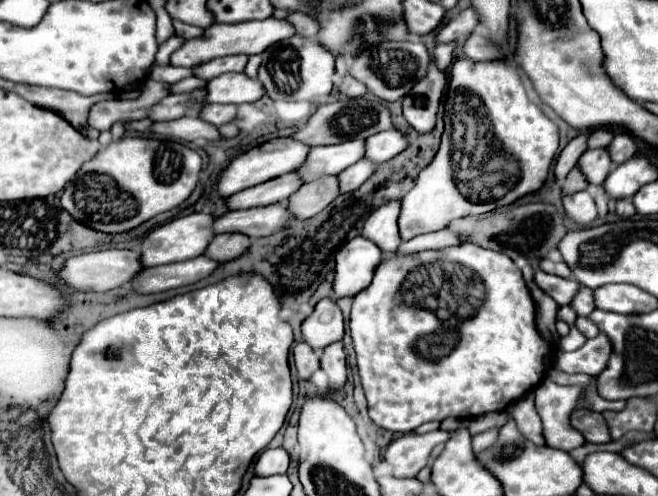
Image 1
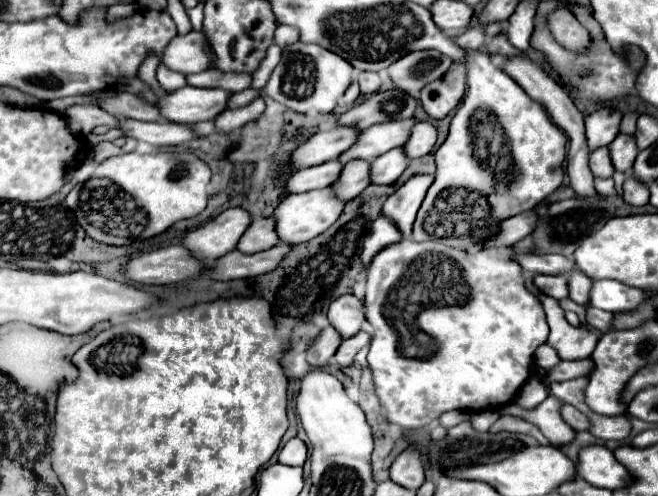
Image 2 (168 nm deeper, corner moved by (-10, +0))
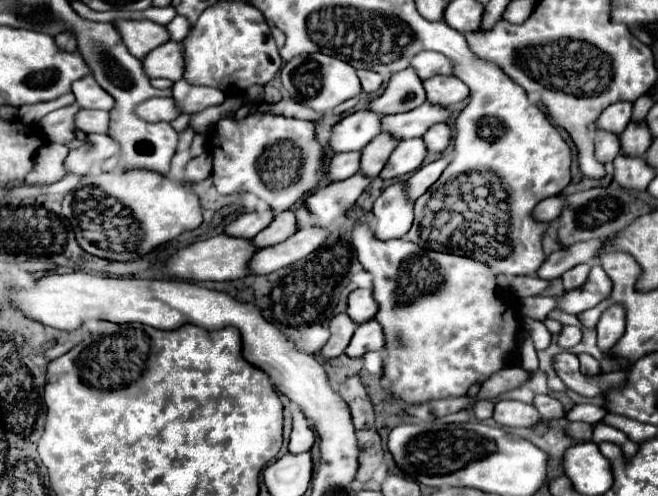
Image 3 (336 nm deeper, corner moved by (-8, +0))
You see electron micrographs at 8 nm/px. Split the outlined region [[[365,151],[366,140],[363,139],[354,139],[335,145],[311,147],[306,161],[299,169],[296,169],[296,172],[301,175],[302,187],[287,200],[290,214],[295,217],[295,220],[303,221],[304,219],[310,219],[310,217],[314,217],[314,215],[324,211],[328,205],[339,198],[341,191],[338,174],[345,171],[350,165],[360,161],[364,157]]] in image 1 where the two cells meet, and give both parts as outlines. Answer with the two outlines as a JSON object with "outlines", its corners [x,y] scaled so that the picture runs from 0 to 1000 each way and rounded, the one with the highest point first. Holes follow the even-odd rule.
{"outlines":[[[[538,280],[509,292],[473,296],[460,333],[450,341],[460,369],[488,361],[495,353],[511,353],[532,333],[547,325],[555,313],[556,282]]],[[[495,353],[460,369],[453,387],[438,399],[441,431],[450,446],[471,442],[505,411],[518,391],[514,355]]]]}

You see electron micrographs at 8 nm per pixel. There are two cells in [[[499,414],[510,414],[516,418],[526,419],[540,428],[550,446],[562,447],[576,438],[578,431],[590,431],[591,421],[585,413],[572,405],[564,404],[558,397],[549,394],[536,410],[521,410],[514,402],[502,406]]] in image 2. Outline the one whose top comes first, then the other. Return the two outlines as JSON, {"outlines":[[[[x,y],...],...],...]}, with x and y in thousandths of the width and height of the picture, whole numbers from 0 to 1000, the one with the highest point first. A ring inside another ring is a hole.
{"outlines":[[[[834,794],[819,821],[815,821],[815,827],[792,827],[790,819],[775,810],[771,819],[763,819],[757,831],[812,853],[821,863],[827,881],[833,885],[836,899],[850,903],[869,893],[875,883],[875,867],[854,843],[853,825],[856,817],[859,817],[857,808]]],[[[859,815],[853,825],[853,835],[857,849],[872,863],[875,871],[897,869],[898,849],[894,847],[889,833],[883,833],[875,821]]]]}

